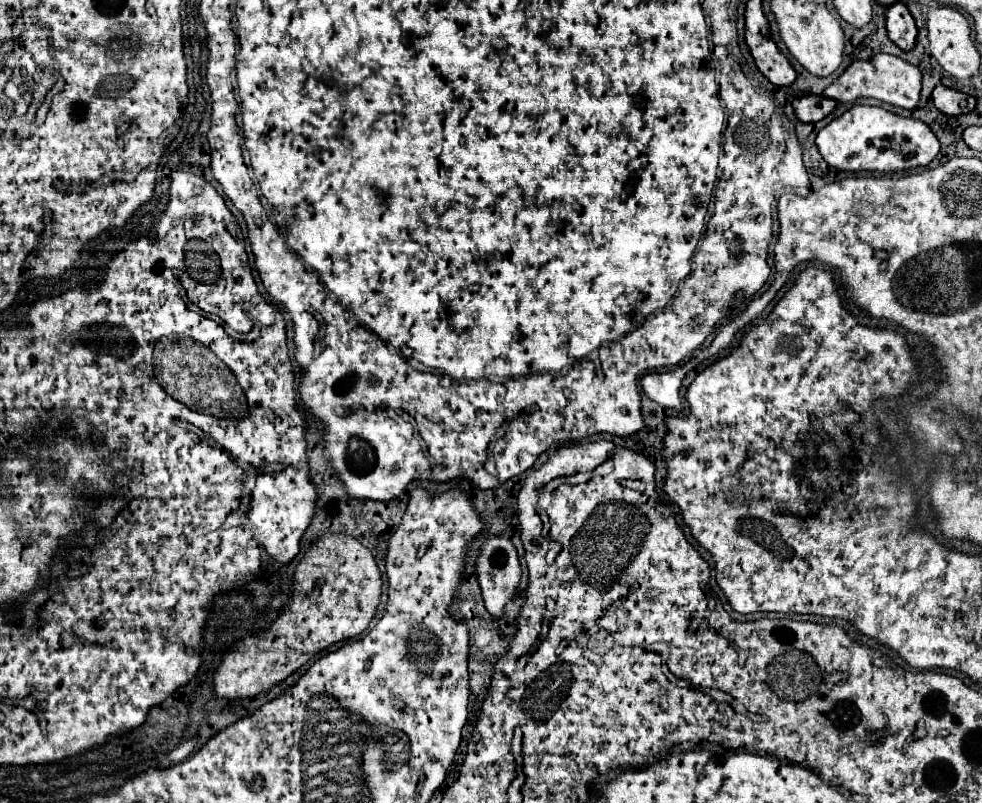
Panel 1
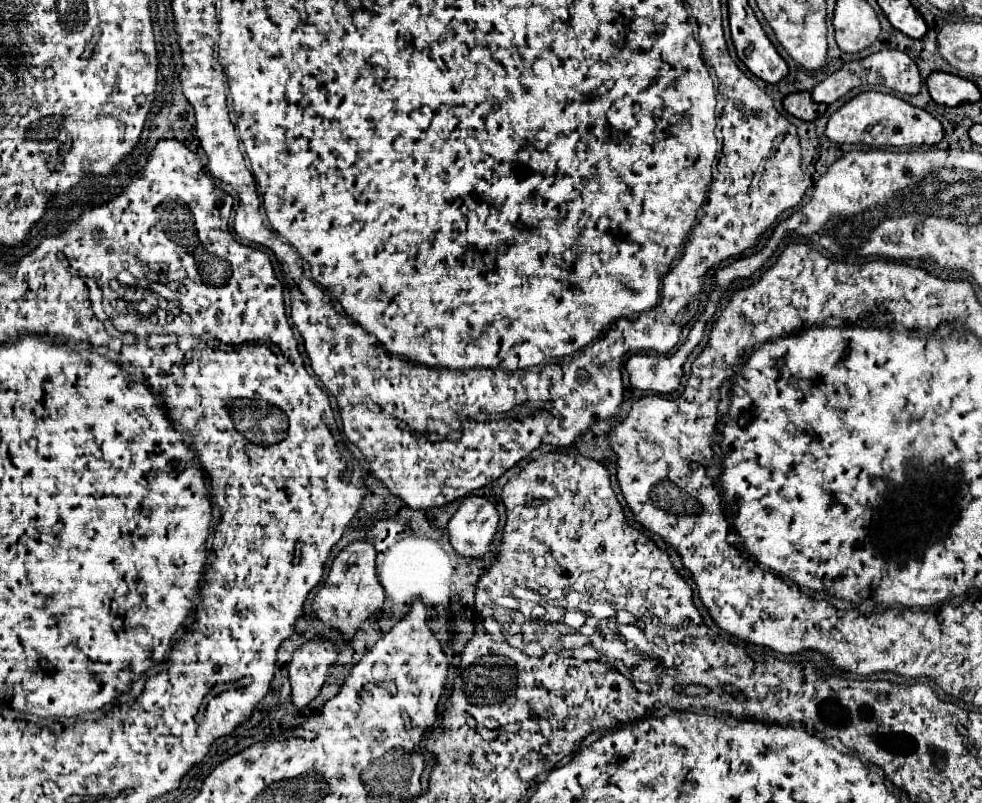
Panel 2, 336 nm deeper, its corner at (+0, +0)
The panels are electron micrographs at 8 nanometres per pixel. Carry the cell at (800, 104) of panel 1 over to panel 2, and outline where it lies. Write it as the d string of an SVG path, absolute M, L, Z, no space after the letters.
M793 92L789 96L785 96L783 100L783 108L793 114L795 118L799 120L815 120L819 118L823 112L825 112L825 104L815 104L811 100L811 94L809 92Z

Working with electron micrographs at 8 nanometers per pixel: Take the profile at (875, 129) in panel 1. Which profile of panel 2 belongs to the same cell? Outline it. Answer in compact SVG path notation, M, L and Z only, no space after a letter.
M861 92L845 102L827 122L825 134L839 144L869 146L935 146L943 138L943 128L929 112L883 92Z

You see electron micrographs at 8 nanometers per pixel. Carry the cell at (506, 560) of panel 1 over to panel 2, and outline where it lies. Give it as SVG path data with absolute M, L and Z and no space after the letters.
M467 496L447 524L449 542L461 556L483 556L495 536L497 522L499 514L489 500Z

